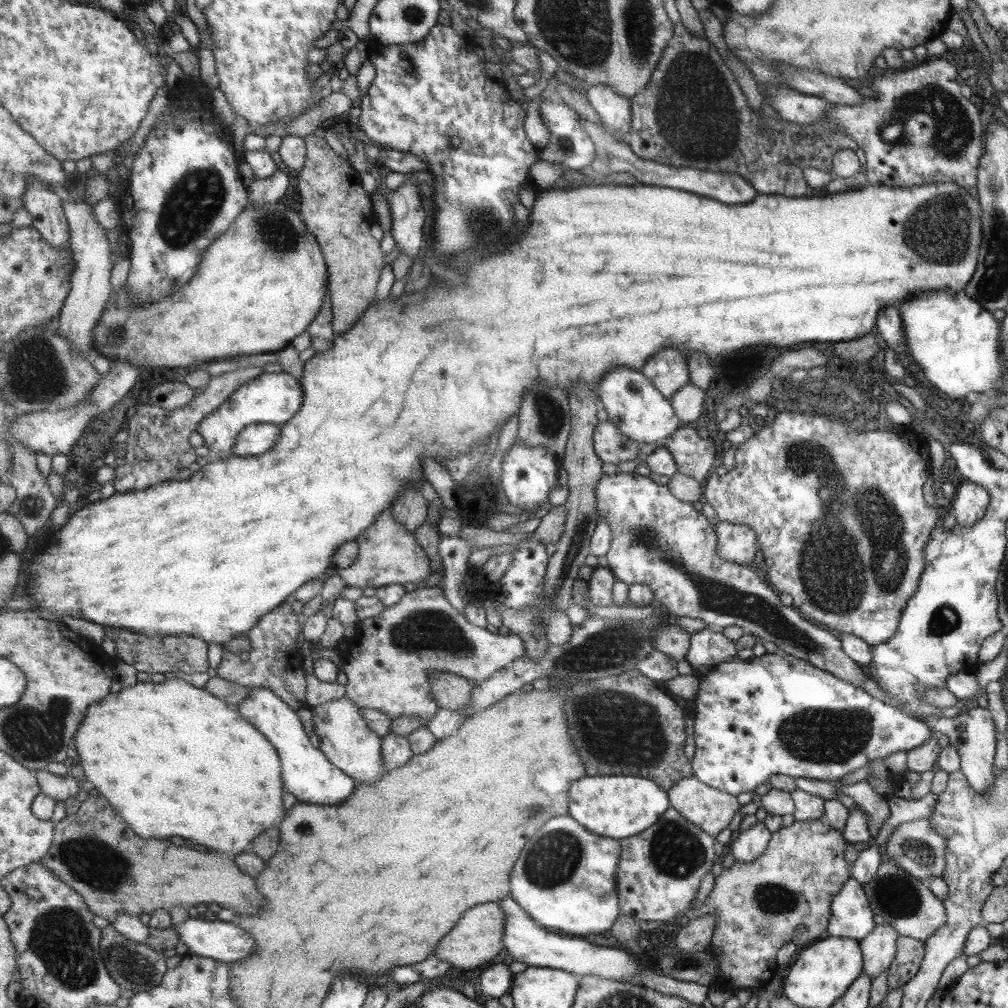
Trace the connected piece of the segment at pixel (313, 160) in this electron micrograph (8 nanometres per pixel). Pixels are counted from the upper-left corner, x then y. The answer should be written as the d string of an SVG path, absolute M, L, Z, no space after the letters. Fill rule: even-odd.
M320 133L304 137L308 146L306 165L298 175L300 215L317 237L330 270L330 294L333 302L336 337L355 327L375 305L377 286L385 268L381 241L371 234L375 213L371 194L363 190L361 174L341 158Z

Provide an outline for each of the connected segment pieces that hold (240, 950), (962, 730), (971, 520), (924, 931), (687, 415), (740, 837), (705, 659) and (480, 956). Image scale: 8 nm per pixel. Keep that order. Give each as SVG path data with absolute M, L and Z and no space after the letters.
M199 916L189 918L181 926L174 926L173 928L179 933L181 942L184 942L188 948L188 953L213 958L213 960L220 960L224 963L232 963L240 961L253 953L255 940L247 932L243 932L243 929L231 924L231 922L237 922L237 918L229 922L222 922L218 919L209 922L209 920L202 920L201 916Z
M972 708L952 717L921 715L918 718L936 734L945 734L948 743L955 748L959 757L958 770L963 773L971 789L977 795L985 795L993 785L993 754L995 754L995 727L989 711L985 708Z
M965 481L956 487L956 493L947 507L953 512L958 526L972 526L986 514L990 496L977 483Z
M881 862L875 876L867 884L862 884L870 909L877 912L883 924L893 928L898 936L908 936L925 942L935 931L945 925L945 909L926 887L924 881L909 876L891 863Z
M688 382L678 388L669 399L681 423L693 425L701 414L704 390Z
M756 823L749 830L735 834L731 844L731 855L735 862L753 861L761 856L767 847L770 834L763 823Z
M708 626L690 633L689 641L685 660L699 680L716 664L727 662L738 651L723 632L711 630Z
M498 901L478 904L463 912L462 919L454 928L438 940L438 946L433 953L439 960L448 962L454 970L477 968L501 950L502 930L503 913L499 909Z

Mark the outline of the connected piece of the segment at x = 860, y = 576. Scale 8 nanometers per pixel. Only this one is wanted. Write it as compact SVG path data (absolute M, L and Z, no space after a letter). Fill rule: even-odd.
M782 412L774 422L761 427L761 430L743 444L734 447L734 465L724 475L714 475L713 472L706 478L702 487L702 502L707 502L713 508L719 521L729 521L731 524L745 524L754 529L758 535L759 548L767 566L767 580L777 592L789 594L792 605L807 616L809 620L820 624L827 630L834 630L837 635L851 634L859 637L869 646L885 643L895 632L899 616L905 602L917 592L917 585L925 564L923 546L937 524L935 510L927 508L923 502L921 486L927 478L929 468L929 453L927 439L922 435L914 434L910 425L903 425L903 430L889 428L887 430L873 430L873 432L855 432L843 424L827 422L821 416L799 416L795 412Z

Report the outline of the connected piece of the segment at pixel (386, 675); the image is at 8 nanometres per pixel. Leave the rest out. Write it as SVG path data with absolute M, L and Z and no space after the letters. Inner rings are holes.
M435 586L408 587L407 594L397 604L385 607L381 614L359 622L351 648L336 656L347 678L345 695L357 706L380 710L393 719L414 716L426 726L440 709L436 706L427 682L431 671L439 670L442 674L449 672L479 684L523 654L523 641L516 634L502 636L469 624Z

